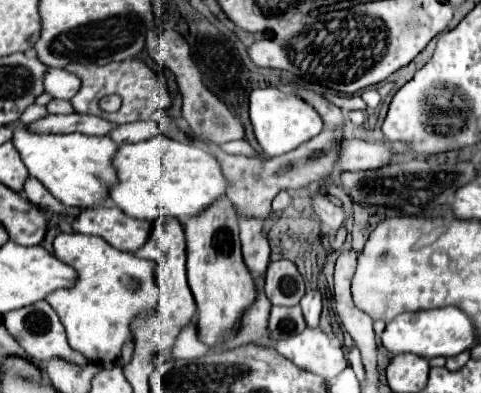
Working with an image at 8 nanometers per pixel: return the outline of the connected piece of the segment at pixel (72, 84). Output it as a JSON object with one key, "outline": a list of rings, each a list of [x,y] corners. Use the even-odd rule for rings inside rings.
{"outline":[[[47,68],[45,72],[45,92],[49,92],[53,98],[71,100],[79,92],[81,80],[61,68]]]}

